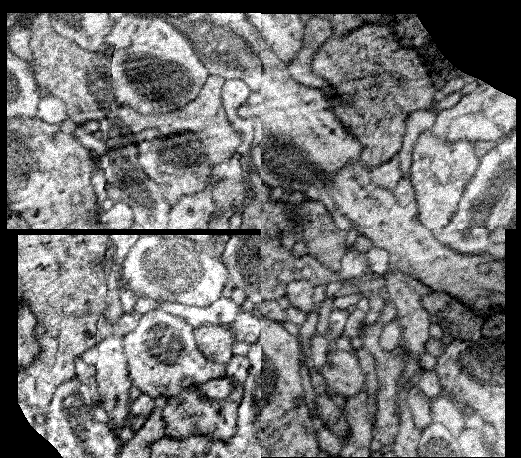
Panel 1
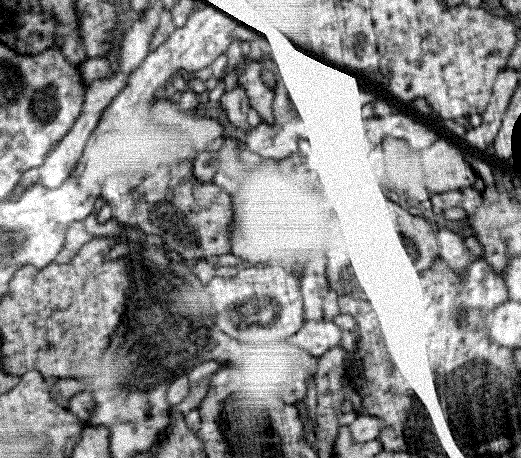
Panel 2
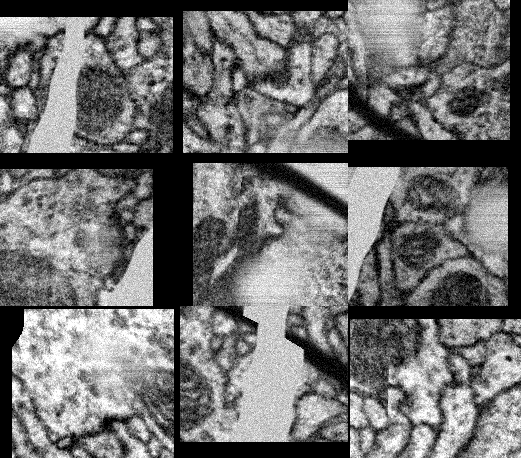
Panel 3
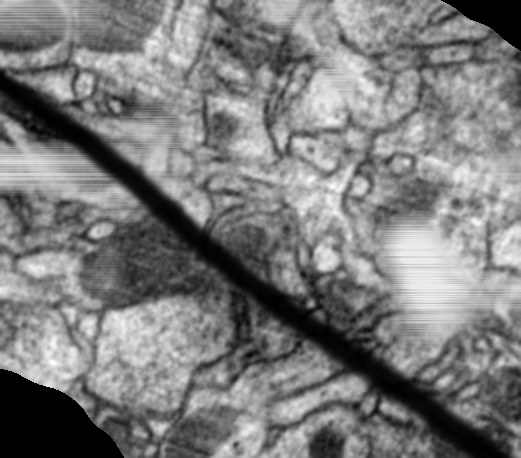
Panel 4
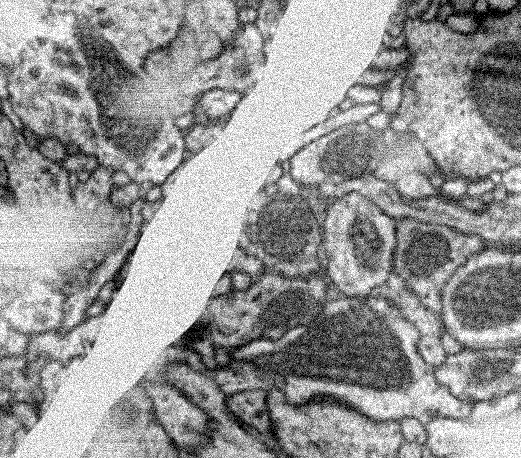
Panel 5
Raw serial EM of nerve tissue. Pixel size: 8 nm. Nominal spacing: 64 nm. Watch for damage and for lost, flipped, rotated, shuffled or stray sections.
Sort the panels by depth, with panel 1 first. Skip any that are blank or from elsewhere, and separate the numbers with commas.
1, 5, 3, 2, 4

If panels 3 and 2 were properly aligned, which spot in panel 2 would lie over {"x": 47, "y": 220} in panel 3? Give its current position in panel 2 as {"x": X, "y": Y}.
{"x": 457, "y": 320}

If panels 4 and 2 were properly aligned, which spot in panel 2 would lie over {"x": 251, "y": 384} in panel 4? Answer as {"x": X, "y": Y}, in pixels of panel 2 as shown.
{"x": 72, "y": 204}

